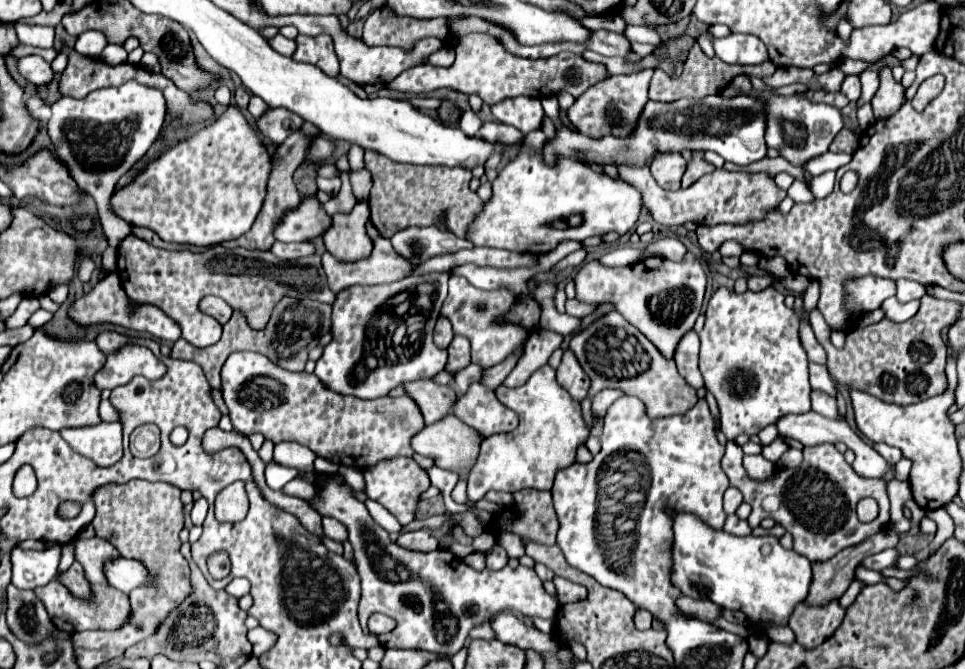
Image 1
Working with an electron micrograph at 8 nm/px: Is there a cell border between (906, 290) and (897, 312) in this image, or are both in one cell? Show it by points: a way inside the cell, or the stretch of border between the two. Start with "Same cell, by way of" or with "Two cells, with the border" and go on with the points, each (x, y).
Two cells, with the border (896, 297), (897, 300), (903, 304), (906, 304), (907, 302), (912, 302), (913, 300), (920, 300)

